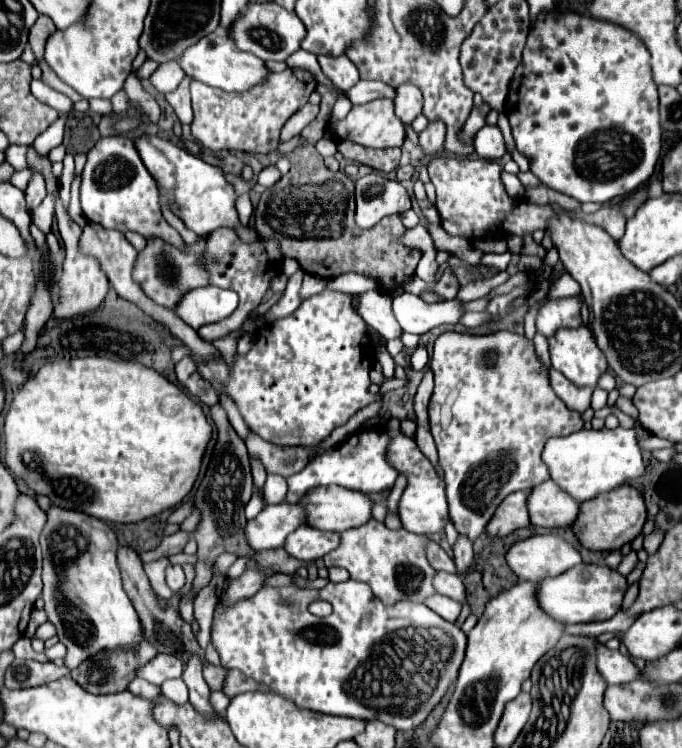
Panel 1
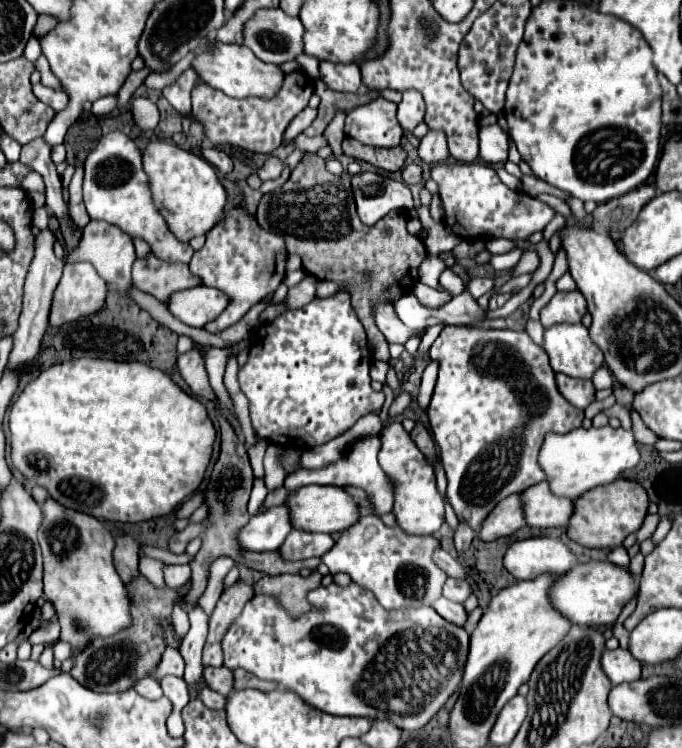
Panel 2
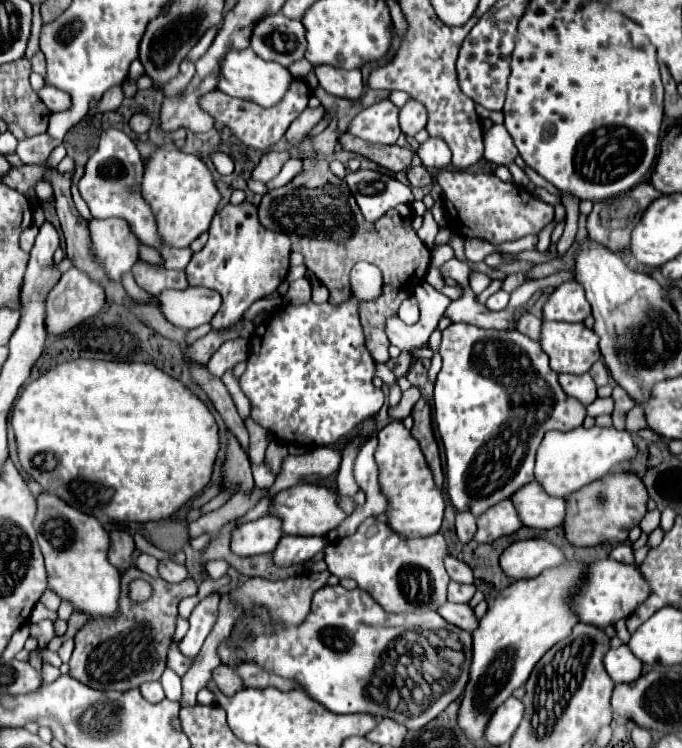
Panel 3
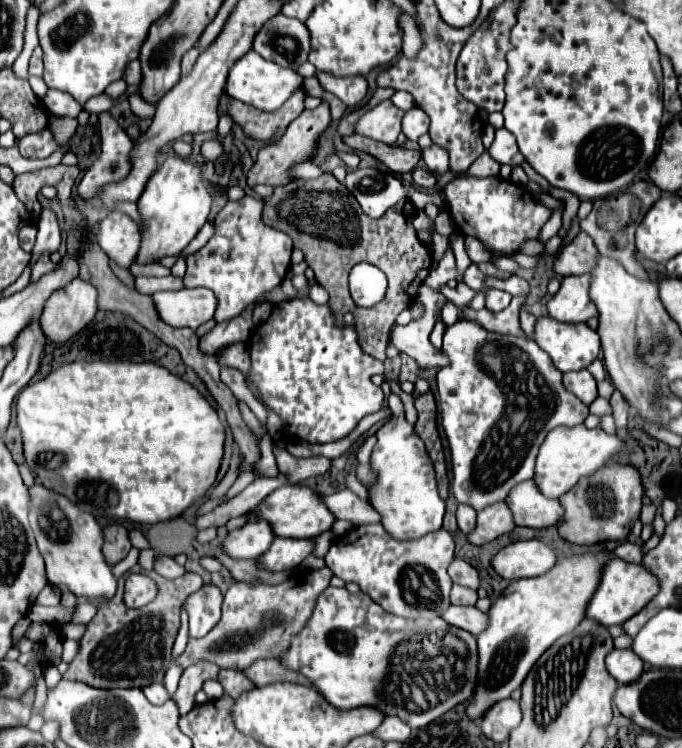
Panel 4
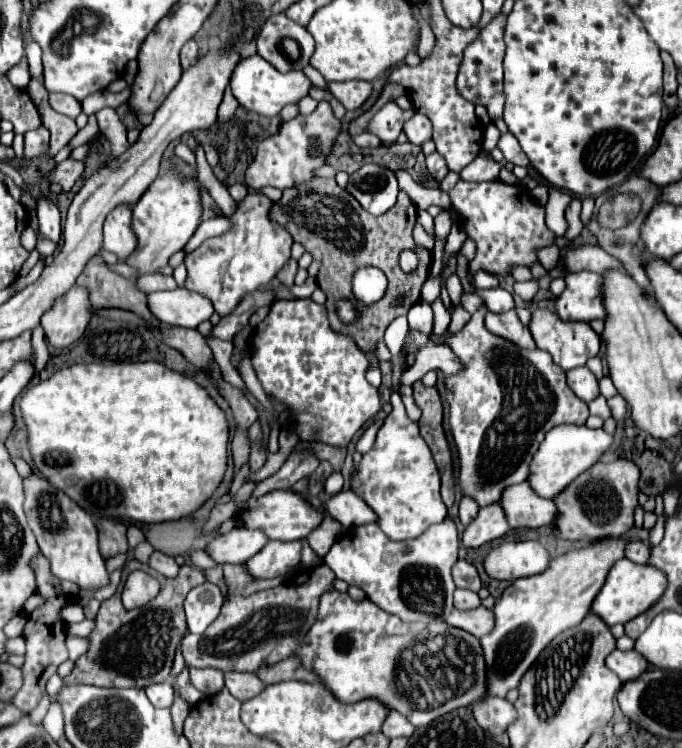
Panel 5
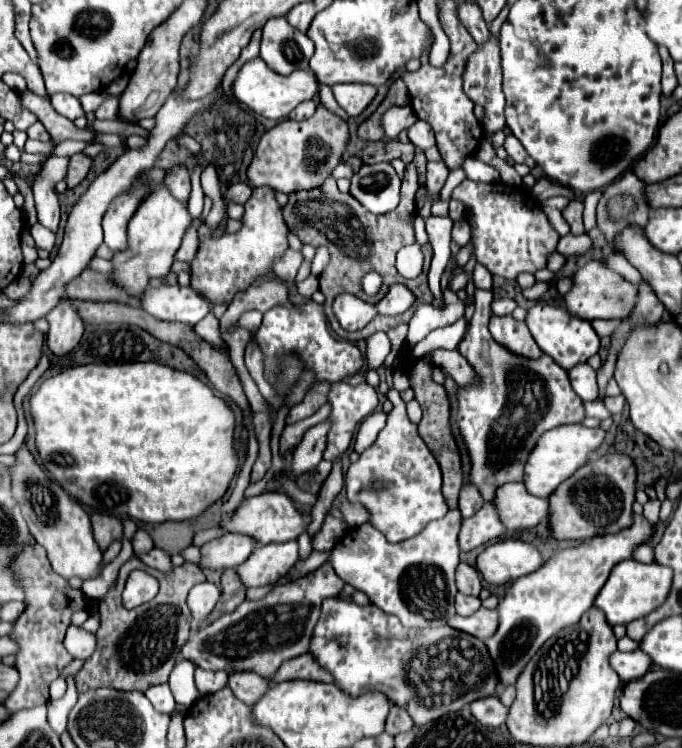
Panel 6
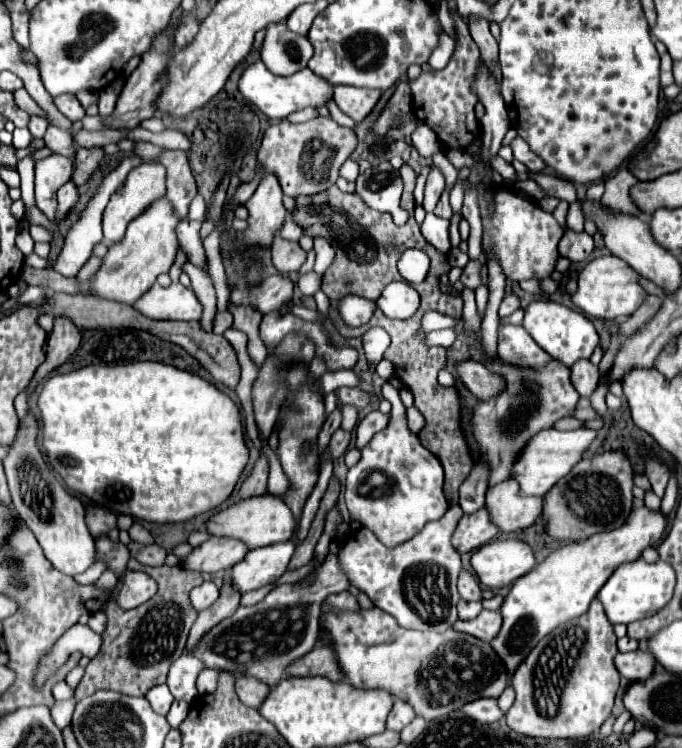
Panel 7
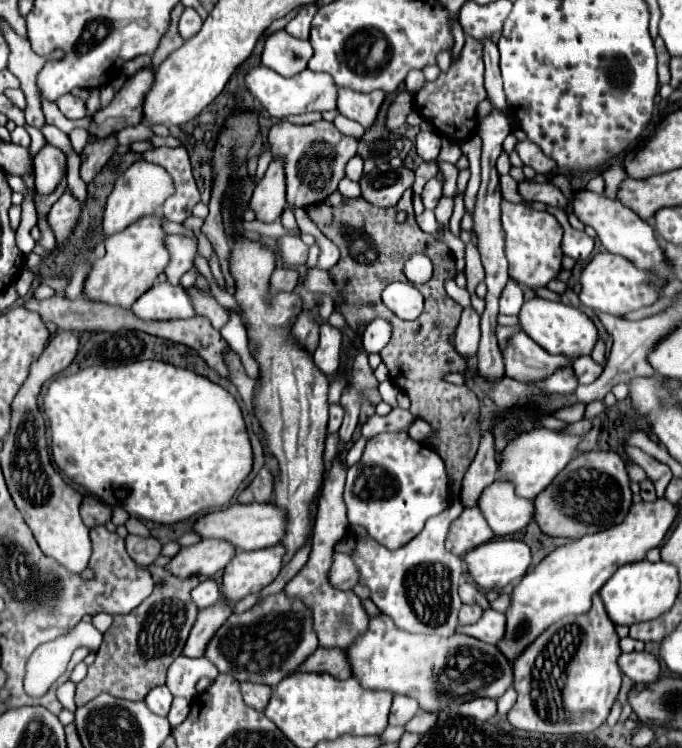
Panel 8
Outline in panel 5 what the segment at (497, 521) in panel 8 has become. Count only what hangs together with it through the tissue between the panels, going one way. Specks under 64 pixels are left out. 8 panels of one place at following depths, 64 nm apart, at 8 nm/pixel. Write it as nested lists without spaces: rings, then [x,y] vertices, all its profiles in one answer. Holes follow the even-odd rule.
[[[528,482],[506,488],[502,492],[500,506],[506,512],[510,528],[540,528],[554,524],[556,518],[554,502],[536,496]]]

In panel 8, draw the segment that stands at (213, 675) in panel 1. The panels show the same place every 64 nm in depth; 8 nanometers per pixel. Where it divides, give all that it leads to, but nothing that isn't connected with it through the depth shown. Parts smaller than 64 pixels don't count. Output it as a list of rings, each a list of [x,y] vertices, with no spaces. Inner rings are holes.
[[[244,682],[240,684],[242,688],[242,696],[244,696],[244,702],[248,706],[252,706],[254,710],[258,712],[264,712],[266,704],[270,702],[270,696],[272,696],[272,690],[264,684],[254,684],[254,682]]]

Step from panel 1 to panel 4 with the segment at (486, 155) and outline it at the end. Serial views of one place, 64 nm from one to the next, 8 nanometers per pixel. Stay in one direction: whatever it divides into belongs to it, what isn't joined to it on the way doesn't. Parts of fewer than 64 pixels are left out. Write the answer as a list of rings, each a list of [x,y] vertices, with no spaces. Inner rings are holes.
[[[506,128],[496,130],[496,138],[490,146],[490,156],[494,160],[498,160],[500,164],[510,164],[510,166],[524,164],[524,156],[520,154],[520,150],[516,146],[516,138]]]

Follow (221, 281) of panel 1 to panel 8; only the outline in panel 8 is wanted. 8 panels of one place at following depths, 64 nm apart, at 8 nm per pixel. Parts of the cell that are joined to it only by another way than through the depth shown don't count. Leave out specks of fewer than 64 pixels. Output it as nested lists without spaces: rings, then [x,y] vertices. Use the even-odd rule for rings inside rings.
[[[274,156],[266,174],[254,188],[254,194],[248,204],[258,220],[262,222],[274,222],[280,218],[284,206],[286,206],[286,176],[284,176],[284,158]]]

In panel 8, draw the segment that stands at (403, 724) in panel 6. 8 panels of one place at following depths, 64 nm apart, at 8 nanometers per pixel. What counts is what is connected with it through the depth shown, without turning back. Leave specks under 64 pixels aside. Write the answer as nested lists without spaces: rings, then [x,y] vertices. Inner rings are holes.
[[[394,696],[392,702],[392,710],[390,710],[390,724],[398,726],[398,724],[406,724],[408,720],[412,720],[412,716],[420,710],[418,702],[412,700],[410,696]]]

